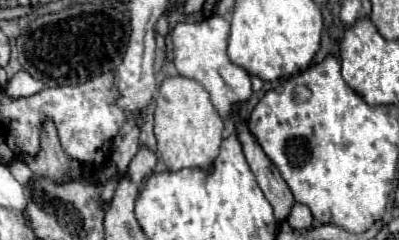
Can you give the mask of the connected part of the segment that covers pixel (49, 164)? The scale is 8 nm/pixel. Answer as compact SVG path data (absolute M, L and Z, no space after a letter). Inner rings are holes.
M51 119L43 123L39 153L21 155L21 159L35 175L45 175L55 181L71 181L81 177L79 163L63 153L59 145L59 137L57 137L57 127Z

